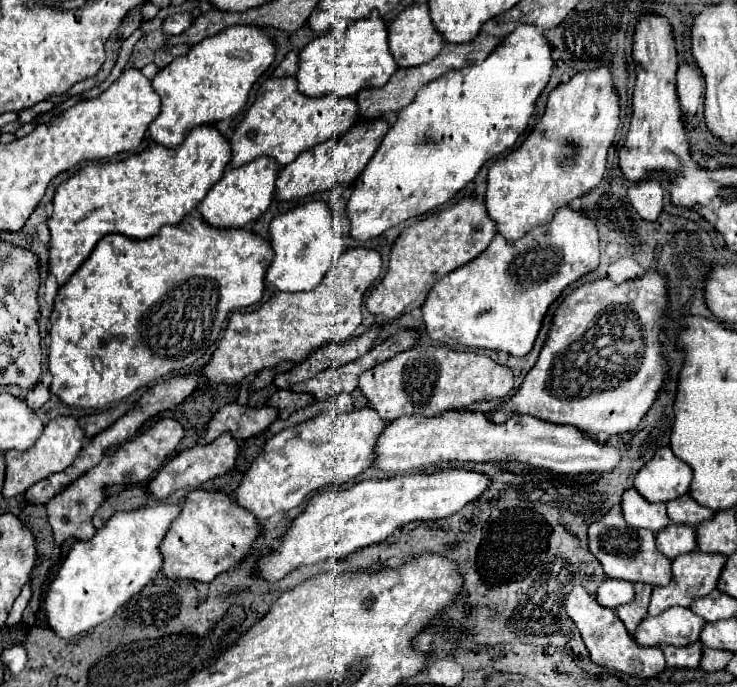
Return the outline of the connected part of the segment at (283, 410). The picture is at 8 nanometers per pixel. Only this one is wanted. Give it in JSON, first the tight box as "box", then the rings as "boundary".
{"box":[267,390,315,418],"boundary":[[[277,390],[277,392],[269,398],[267,404],[279,408],[279,416],[281,416],[281,418],[287,418],[287,416],[291,416],[295,410],[311,404],[313,400],[315,400],[313,394],[307,394],[307,392],[299,394],[299,392],[293,392],[293,390]]]}

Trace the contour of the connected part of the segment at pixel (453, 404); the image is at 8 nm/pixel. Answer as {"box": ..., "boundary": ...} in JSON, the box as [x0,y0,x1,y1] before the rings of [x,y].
{"box":[359,346,513,420],"boundary":[[[415,346],[365,370],[359,376],[359,388],[385,420],[413,412],[435,416],[445,410],[469,408],[479,400],[503,398],[513,388],[513,372],[479,352],[453,350],[447,346]]]}

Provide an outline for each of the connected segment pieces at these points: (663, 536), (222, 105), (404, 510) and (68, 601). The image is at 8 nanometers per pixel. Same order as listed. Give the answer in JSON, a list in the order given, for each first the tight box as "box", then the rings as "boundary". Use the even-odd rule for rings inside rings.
[{"box":[657,526,697,560],"boundary":[[[667,526],[667,530],[661,530],[657,534],[657,548],[667,558],[675,560],[677,556],[689,554],[697,548],[697,536],[691,526]]]},{"box":[149,26,275,148],"boundary":[[[229,26],[227,30],[191,46],[189,54],[175,58],[151,80],[155,92],[161,96],[161,112],[149,124],[151,138],[173,148],[181,144],[195,126],[237,116],[247,104],[249,90],[271,66],[273,58],[275,42],[261,26]]]},{"box":[259,464,493,580],"boundary":[[[449,464],[431,474],[401,474],[381,480],[363,480],[347,490],[317,494],[309,500],[305,512],[297,516],[283,536],[281,548],[259,562],[259,572],[267,580],[281,580],[287,572],[303,564],[315,564],[331,558],[345,558],[347,554],[383,542],[391,532],[413,520],[447,518],[467,504],[475,502],[493,478],[467,470],[465,466]]]},{"box":[45,502,181,638],"boundary":[[[167,502],[121,510],[105,520],[91,540],[77,540],[45,596],[49,626],[61,638],[71,638],[113,618],[121,606],[125,606],[159,574],[163,566],[159,544],[179,514],[181,504]]]}]

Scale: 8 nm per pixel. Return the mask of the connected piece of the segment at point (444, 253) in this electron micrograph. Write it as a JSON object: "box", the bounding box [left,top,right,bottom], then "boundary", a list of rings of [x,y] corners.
{"box":[367,196,497,320],"boundary":[[[465,196],[453,206],[447,206],[415,222],[413,226],[405,228],[395,240],[387,274],[373,288],[367,300],[367,310],[375,316],[385,316],[393,320],[401,314],[411,312],[413,308],[419,308],[437,280],[477,258],[495,238],[495,234],[497,226],[487,214],[485,200],[475,196]]]}

